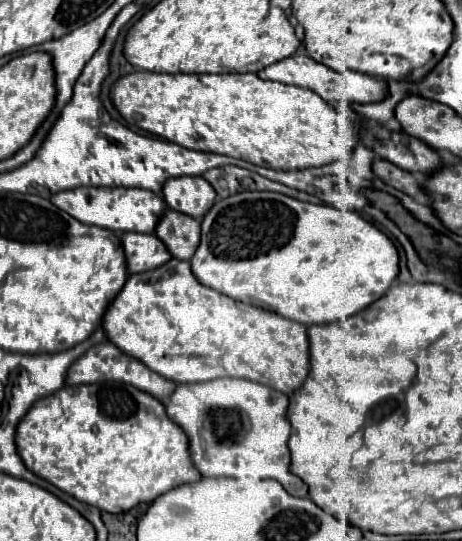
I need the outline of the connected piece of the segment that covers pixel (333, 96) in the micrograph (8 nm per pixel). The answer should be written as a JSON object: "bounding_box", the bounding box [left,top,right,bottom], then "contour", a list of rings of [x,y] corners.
{"bounding_box":[259,54,389,104],"contour":[[[295,54],[291,58],[285,58],[283,62],[271,64],[267,68],[263,68],[259,74],[259,78],[263,80],[277,80],[277,82],[285,82],[285,84],[295,84],[301,88],[309,88],[315,94],[319,94],[321,98],[325,98],[325,102],[339,102],[345,100],[349,104],[371,104],[371,102],[381,102],[389,96],[389,88],[385,80],[377,80],[373,76],[361,74],[361,72],[335,72],[319,62],[315,62],[313,58],[305,56],[305,54]]]}

